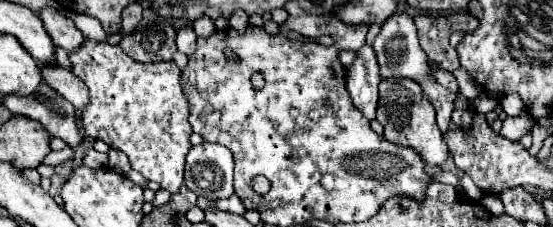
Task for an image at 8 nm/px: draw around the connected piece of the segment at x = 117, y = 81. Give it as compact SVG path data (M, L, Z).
M85 42L81 48L83 50L77 50L69 58L73 62L75 76L79 76L87 84L91 96L89 106L79 114L85 134L103 140L109 148L125 152L133 170L141 172L145 180L157 182L161 188L175 194L183 184L185 156L191 150L189 136L193 134L189 124L189 102L181 88L181 70L175 66L175 62L135 62L119 46L109 46L107 42Z

